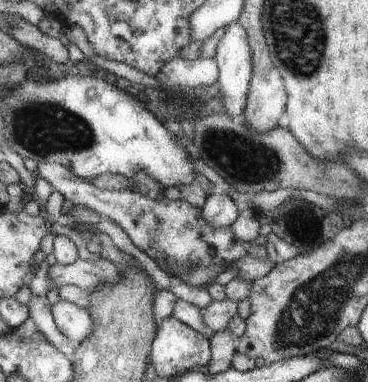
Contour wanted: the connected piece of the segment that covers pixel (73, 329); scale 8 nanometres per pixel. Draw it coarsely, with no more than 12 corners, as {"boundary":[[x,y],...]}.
{"boundary":[[60,299],[50,306],[58,331],[80,343],[92,331],[88,312]]}

